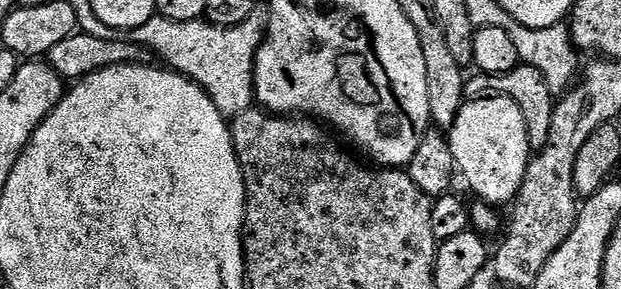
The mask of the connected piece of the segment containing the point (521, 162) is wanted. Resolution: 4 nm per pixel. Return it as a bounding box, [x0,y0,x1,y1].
[447,95,533,206]

